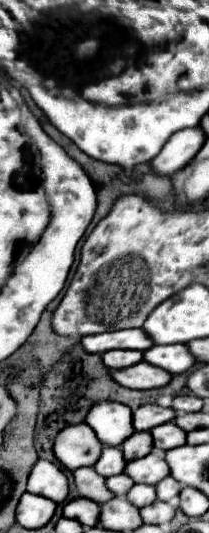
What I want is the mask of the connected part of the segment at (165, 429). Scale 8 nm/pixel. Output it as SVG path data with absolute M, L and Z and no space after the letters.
M173 421L155 427L151 435L153 435L153 445L161 451L169 451L185 445L185 431L181 431Z

